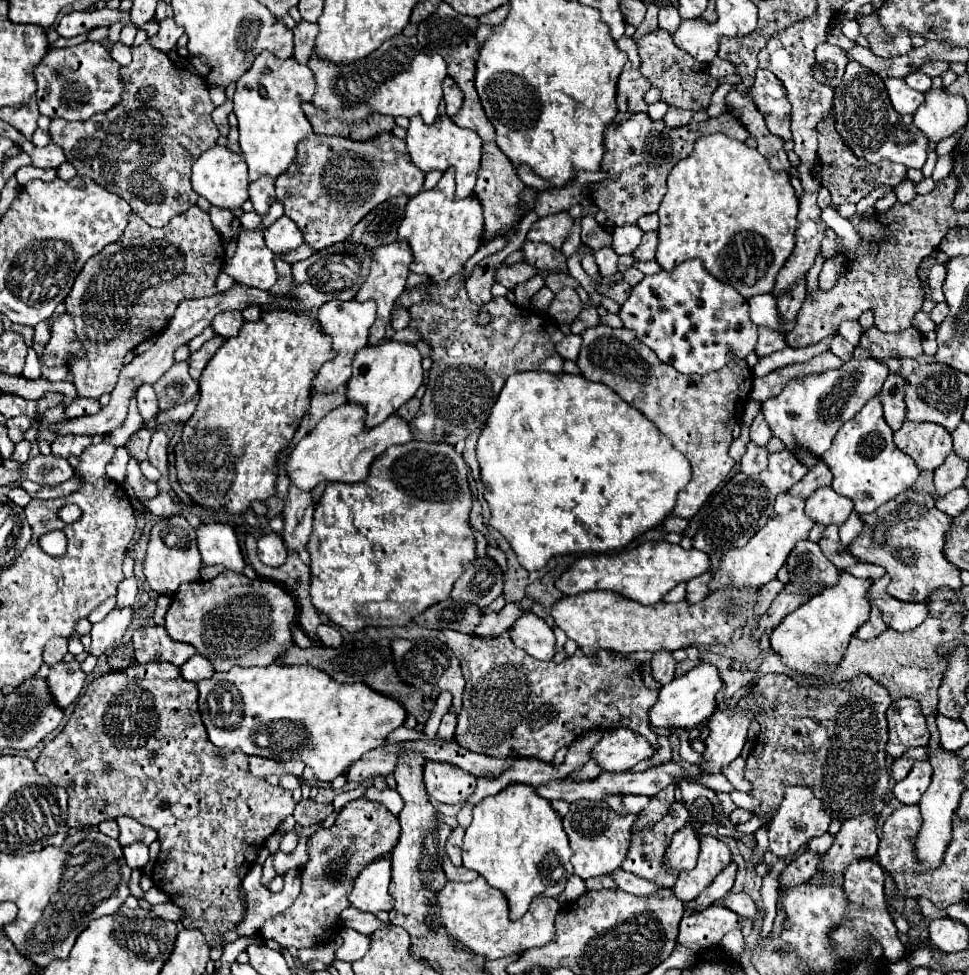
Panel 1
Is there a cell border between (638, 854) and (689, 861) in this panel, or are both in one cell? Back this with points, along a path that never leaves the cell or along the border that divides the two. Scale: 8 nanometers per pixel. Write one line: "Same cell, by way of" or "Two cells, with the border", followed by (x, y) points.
Two cells, with the border (678, 874), (664, 868), (665, 851), (668, 849), (673, 835), (680, 831), (692, 816)

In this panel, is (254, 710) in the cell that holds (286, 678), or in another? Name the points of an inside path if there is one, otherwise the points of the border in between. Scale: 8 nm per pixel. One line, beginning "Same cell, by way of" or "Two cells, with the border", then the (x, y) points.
Same cell, by way of (270, 695)

